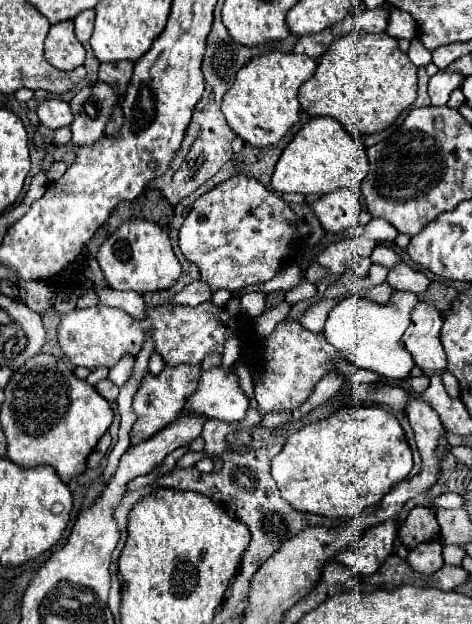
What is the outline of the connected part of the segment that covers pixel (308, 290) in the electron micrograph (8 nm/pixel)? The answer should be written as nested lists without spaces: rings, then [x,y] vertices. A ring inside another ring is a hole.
[[[305,279],[305,281],[301,281],[297,287],[293,287],[289,293],[285,293],[285,299],[287,299],[289,303],[299,303],[299,301],[311,299],[315,293],[317,293],[315,285],[311,285],[311,281]]]

